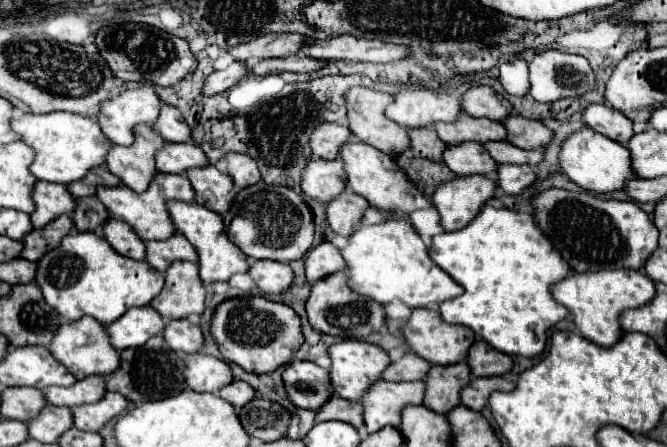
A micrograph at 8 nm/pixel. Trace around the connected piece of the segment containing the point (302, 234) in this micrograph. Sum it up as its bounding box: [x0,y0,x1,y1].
[224,181,314,263]

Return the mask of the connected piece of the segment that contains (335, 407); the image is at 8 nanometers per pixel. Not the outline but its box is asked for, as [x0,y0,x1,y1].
[316,397,362,427]

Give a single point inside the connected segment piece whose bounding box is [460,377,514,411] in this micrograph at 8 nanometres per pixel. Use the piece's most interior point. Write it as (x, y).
(474, 395)

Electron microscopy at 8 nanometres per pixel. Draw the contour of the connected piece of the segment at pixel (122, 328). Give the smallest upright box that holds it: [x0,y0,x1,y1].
[104,305,164,351]

